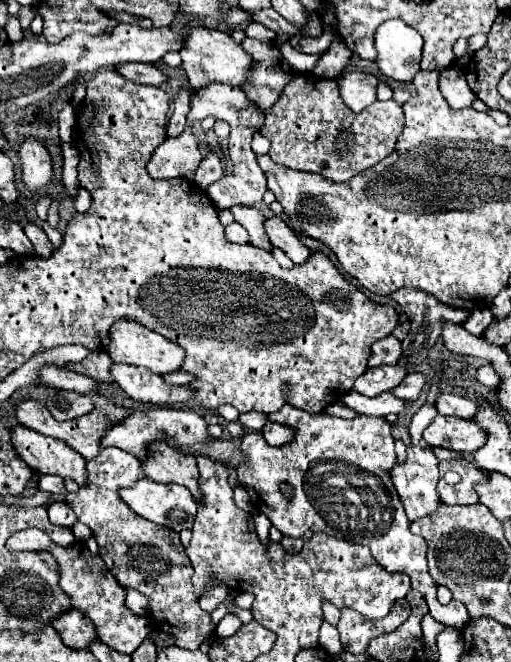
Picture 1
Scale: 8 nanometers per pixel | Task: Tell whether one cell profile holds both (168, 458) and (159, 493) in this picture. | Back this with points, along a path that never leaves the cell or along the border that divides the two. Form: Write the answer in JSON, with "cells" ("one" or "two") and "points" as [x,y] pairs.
{"cells":"two","points":[[145,477],[151,478],[152,480],[154,480],[154,482],[185,486],[190,491],[190,494],[192,494],[192,498],[196,501],[197,507]]}

